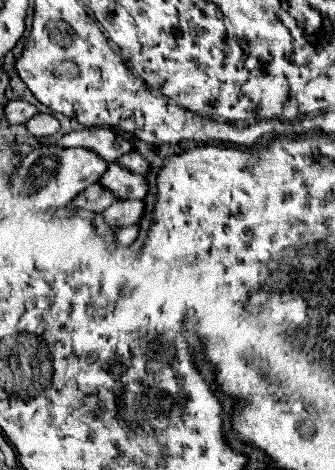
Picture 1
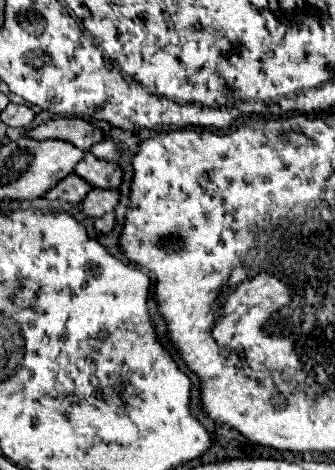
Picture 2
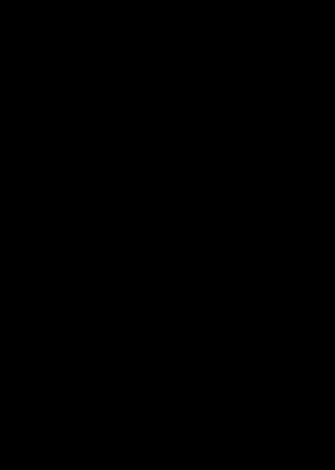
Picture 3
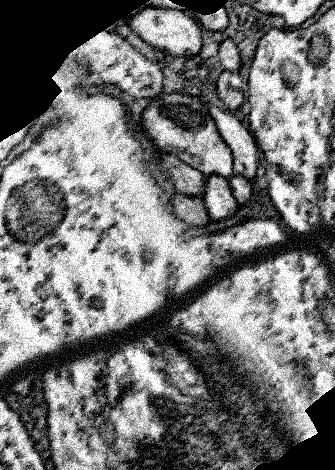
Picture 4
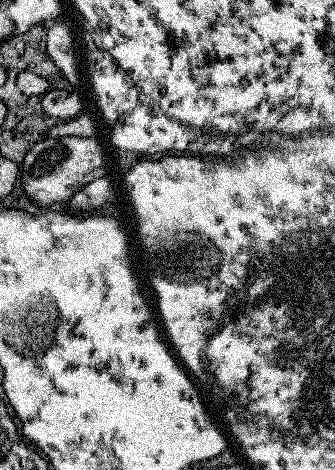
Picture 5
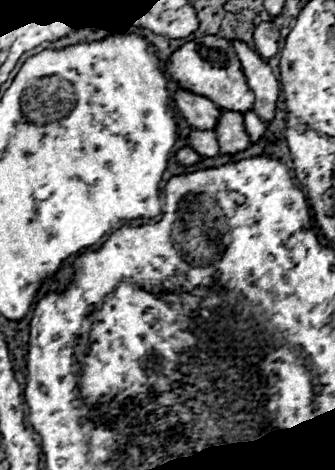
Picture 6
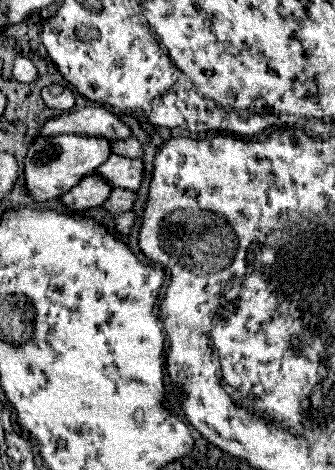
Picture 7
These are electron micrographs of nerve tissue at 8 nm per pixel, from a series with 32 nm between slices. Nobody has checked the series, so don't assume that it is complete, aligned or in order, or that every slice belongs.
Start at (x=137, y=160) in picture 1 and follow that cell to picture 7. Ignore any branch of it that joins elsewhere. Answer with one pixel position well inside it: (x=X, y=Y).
(x=126, y=148)

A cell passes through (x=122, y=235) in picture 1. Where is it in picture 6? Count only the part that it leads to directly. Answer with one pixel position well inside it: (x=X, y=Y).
(x=185, y=156)

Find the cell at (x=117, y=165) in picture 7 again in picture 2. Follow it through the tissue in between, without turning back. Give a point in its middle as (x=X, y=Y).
(x=105, y=176)

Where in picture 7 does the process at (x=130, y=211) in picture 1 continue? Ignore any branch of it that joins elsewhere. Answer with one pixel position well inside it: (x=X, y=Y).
(x=121, y=201)

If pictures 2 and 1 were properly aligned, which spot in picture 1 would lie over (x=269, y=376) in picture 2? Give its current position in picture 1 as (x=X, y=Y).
(x=297, y=401)

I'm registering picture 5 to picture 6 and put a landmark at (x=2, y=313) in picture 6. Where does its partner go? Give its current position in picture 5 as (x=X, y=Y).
(x=209, y=454)

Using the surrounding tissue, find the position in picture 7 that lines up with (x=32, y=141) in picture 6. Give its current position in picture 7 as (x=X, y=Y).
(x=45, y=353)

